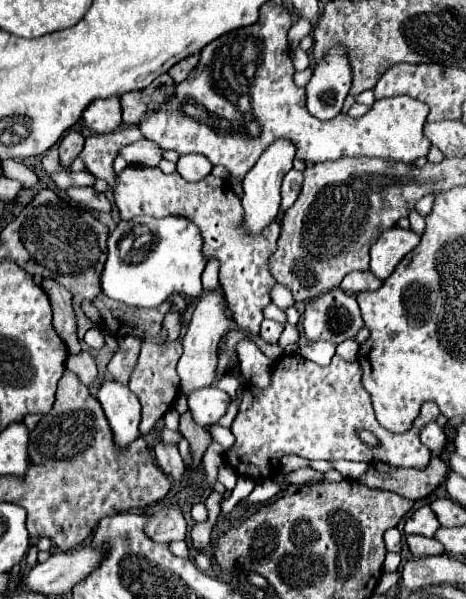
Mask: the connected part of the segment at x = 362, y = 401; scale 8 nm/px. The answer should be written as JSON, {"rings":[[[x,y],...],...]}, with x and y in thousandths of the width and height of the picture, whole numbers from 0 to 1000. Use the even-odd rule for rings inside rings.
{"rings":[[[646,591],[607,594],[590,604],[586,634],[573,651],[526,644],[513,691],[496,708],[504,741],[483,755],[483,775],[513,795],[530,795],[547,805],[594,791],[603,765],[620,758],[659,768],[818,768],[839,778],[912,781],[925,755],[903,741],[899,725],[908,711],[933,705],[938,694],[938,674],[912,671],[886,715],[865,725],[843,725],[805,701],[796,664],[775,644],[770,604],[740,604],[719,591],[706,611],[685,611]],[[775,718],[796,718],[813,745],[783,745],[770,728]]]}

